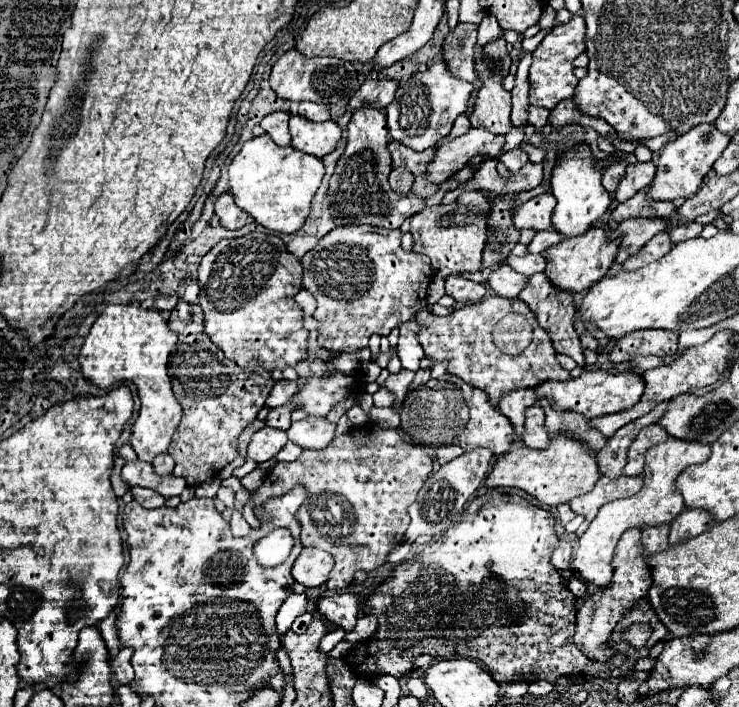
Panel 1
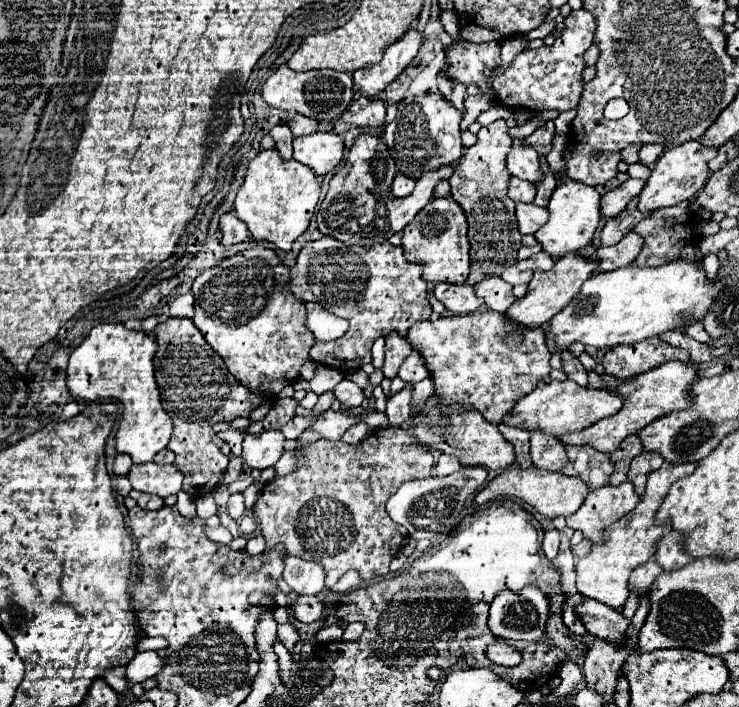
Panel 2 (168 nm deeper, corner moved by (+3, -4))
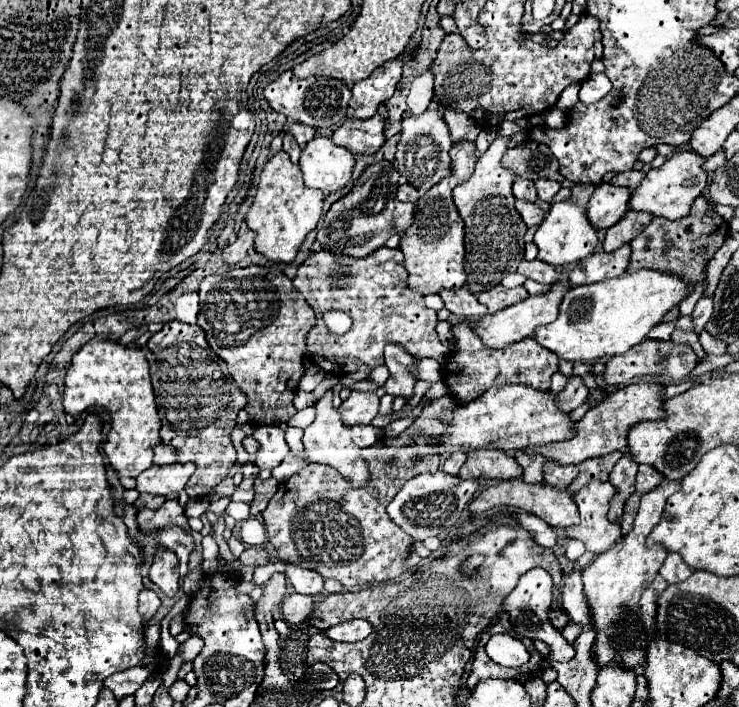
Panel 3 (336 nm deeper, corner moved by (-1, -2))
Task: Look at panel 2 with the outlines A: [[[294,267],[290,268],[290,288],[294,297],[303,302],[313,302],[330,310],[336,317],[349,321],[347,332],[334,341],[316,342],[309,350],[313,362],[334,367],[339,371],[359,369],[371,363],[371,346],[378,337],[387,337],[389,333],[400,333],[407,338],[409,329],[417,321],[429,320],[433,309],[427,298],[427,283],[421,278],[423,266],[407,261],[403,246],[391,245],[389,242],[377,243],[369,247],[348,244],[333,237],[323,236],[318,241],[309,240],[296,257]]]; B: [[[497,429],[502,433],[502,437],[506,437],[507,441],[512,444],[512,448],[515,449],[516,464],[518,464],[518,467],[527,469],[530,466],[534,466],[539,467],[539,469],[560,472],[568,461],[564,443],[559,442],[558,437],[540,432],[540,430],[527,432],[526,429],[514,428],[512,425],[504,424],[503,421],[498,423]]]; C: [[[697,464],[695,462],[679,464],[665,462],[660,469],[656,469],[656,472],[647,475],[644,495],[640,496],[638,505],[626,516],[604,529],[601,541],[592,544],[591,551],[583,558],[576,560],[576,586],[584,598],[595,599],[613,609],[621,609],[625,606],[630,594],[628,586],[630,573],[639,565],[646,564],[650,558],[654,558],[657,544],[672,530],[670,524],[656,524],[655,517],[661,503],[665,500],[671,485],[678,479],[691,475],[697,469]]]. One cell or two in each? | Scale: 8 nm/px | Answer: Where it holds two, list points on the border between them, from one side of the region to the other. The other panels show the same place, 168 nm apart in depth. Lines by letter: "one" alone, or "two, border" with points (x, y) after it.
A: one
B: two, border (530, 432), (529, 456), (533, 465)
C: one

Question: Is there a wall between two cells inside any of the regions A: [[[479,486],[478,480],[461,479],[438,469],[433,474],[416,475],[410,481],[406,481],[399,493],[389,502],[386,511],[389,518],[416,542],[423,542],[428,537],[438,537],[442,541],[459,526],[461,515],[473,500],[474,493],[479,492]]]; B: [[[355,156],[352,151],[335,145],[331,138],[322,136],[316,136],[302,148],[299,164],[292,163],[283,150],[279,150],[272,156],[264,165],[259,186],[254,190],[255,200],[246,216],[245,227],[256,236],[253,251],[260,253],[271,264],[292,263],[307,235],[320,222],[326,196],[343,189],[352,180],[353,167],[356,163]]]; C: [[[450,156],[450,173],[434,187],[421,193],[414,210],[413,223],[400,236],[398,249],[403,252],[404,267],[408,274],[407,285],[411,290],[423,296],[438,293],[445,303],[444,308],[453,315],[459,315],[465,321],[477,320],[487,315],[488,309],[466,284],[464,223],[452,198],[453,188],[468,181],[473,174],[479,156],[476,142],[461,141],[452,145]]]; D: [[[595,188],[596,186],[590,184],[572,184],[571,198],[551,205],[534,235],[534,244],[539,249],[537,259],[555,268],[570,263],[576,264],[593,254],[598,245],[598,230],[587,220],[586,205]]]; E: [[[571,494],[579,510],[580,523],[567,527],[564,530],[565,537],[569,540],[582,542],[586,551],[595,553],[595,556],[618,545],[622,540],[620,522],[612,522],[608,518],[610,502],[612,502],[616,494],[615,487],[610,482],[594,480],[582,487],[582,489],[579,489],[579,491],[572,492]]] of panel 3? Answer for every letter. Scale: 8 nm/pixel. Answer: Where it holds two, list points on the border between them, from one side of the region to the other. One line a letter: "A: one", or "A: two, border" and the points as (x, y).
A: one
B: two, border (298, 164), (304, 184), (307, 187), (318, 188), (326, 195)
C: two, border (466, 284), (460, 287), (444, 288), (438, 294)
D: one
E: one

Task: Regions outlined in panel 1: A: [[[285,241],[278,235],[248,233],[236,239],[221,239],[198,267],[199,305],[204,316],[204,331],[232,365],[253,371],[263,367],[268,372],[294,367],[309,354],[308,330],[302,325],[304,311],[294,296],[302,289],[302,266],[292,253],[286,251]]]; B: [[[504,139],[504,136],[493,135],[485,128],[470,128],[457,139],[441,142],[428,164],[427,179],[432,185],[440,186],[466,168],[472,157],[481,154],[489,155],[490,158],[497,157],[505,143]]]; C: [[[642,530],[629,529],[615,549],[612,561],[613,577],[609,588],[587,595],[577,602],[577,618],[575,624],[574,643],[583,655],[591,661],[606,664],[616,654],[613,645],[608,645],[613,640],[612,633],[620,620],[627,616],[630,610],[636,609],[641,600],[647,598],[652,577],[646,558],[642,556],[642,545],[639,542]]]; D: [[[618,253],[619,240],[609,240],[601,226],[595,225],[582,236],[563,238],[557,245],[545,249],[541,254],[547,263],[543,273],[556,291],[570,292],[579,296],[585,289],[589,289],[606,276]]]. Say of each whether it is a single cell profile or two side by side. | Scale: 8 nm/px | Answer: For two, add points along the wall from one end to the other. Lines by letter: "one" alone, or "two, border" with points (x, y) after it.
A: one
B: one
C: one
D: one

